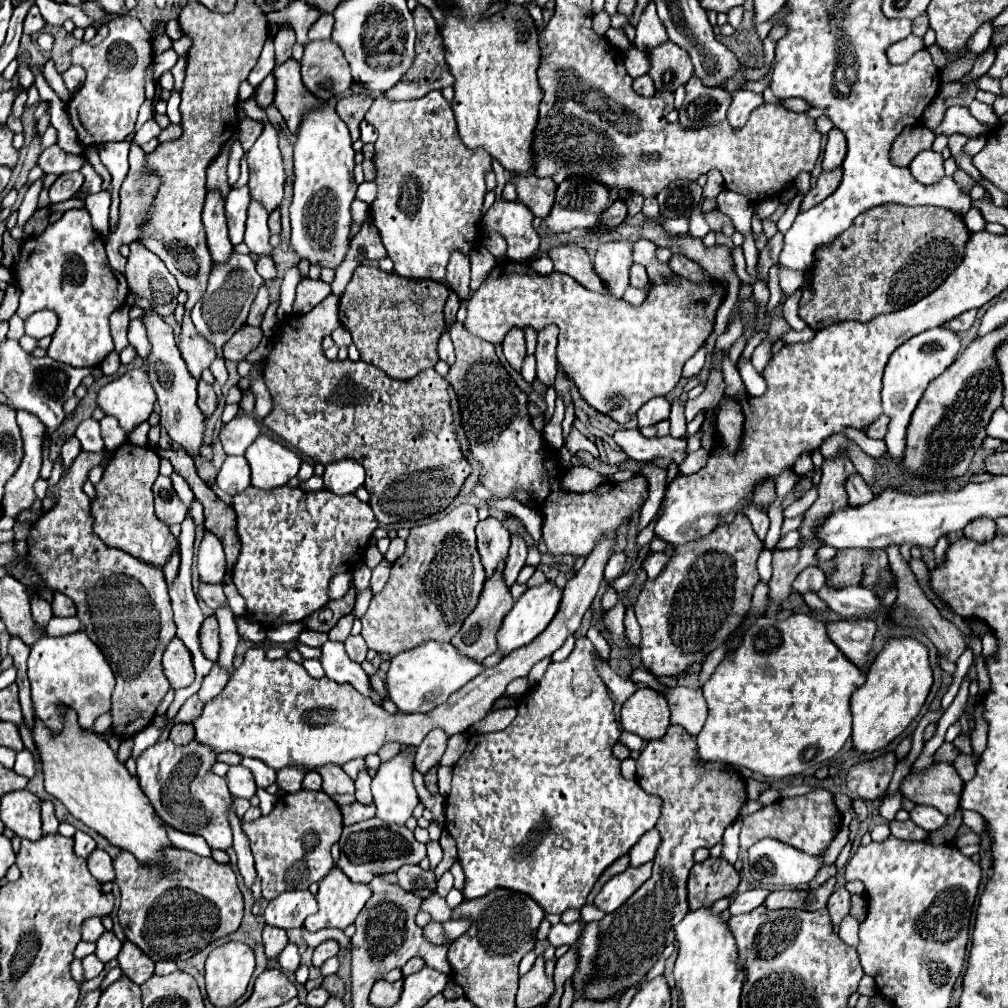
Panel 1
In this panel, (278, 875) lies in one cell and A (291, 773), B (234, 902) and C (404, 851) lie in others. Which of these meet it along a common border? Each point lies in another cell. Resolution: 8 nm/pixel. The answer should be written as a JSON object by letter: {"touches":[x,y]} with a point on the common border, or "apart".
{"A":{"touches":[294,791]},"B":"apart","C":{"touches":[341,833]}}

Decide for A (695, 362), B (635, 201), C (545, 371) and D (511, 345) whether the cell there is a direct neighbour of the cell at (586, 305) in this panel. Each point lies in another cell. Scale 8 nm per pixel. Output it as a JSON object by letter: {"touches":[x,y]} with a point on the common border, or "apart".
{"A":{"touches":[689,358]},"B":"apart","C":{"touches":[556,341]},"D":{"touches":[509,330]}}

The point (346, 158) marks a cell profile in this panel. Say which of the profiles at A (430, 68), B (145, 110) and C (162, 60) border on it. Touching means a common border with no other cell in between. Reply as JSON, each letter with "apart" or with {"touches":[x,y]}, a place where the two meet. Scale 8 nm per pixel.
{"A":"apart","B":"apart","C":"apart"}

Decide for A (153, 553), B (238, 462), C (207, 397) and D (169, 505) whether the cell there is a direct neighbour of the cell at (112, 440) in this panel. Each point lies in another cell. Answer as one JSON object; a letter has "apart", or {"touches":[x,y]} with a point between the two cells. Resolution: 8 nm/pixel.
{"A":{"touches":[120,445]},"B":"apart","C":"apart","D":"apart"}

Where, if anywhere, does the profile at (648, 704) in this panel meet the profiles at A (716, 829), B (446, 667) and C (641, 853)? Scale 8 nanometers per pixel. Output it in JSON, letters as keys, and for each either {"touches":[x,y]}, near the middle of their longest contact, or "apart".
{"A":{"touches":[660,737]},"B":"apart","C":"apart"}

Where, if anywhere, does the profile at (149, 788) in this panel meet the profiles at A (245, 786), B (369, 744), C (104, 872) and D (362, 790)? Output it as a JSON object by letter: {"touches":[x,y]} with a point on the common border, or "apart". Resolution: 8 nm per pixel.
{"A":{"touches":[229,788]},"B":{"touches":[208,744]},"C":"apart","D":"apart"}

